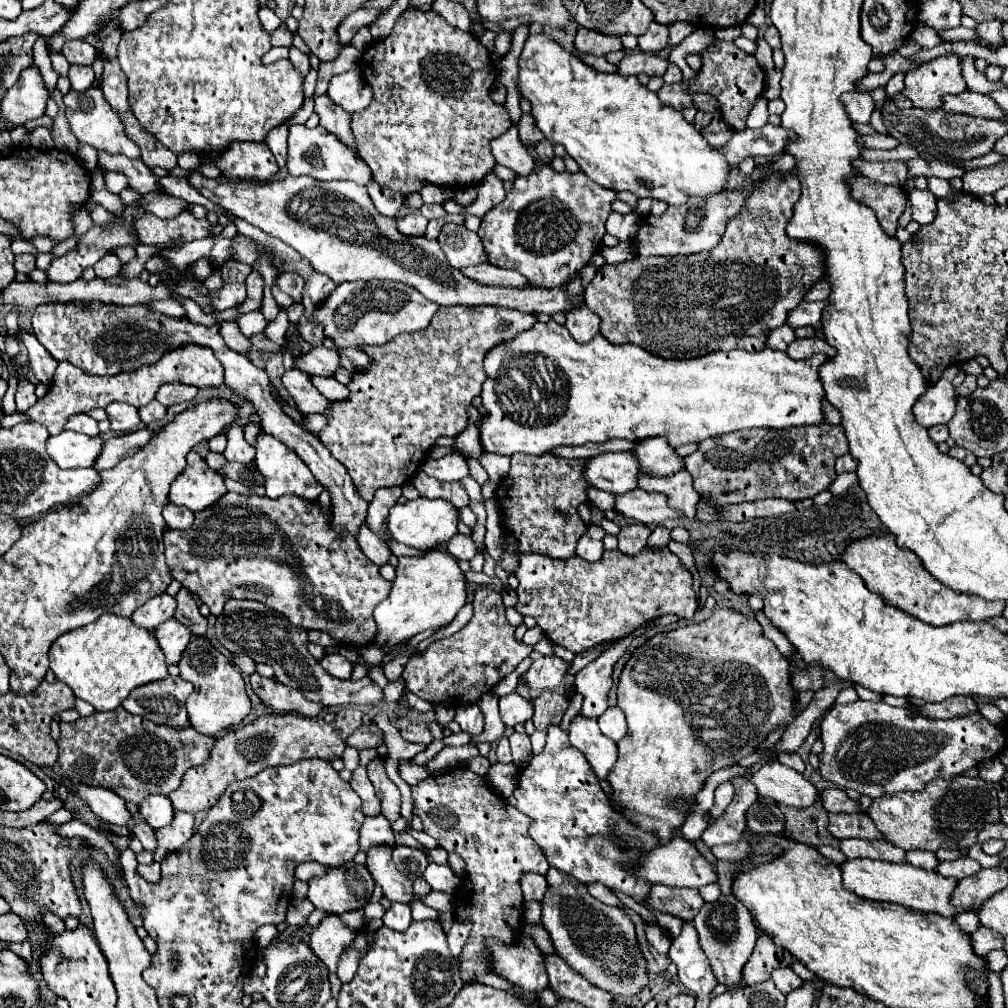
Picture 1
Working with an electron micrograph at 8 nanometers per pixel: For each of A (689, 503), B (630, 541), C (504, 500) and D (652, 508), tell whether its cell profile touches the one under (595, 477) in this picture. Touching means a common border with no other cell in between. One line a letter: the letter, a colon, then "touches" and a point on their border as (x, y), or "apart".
A: touches (637, 479)
B: apart
C: touches (584, 475)
D: touches (625, 492)

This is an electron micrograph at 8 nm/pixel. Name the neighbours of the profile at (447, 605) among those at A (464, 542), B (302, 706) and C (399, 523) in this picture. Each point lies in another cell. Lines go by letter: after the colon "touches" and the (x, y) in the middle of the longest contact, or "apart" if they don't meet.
A: touches (450, 554)
B: apart
C: touches (435, 548)

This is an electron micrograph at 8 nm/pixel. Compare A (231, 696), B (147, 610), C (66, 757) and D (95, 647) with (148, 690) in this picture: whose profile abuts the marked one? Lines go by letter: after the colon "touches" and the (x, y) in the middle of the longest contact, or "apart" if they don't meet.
A: touches (187, 696)
B: apart
C: touches (152, 721)
D: touches (143, 684)

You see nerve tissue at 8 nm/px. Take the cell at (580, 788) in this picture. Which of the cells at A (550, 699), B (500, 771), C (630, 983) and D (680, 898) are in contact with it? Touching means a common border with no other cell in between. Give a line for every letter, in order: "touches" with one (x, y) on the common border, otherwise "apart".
A: touches (550, 725)
B: touches (517, 782)
C: touches (567, 873)
D: touches (647, 894)

